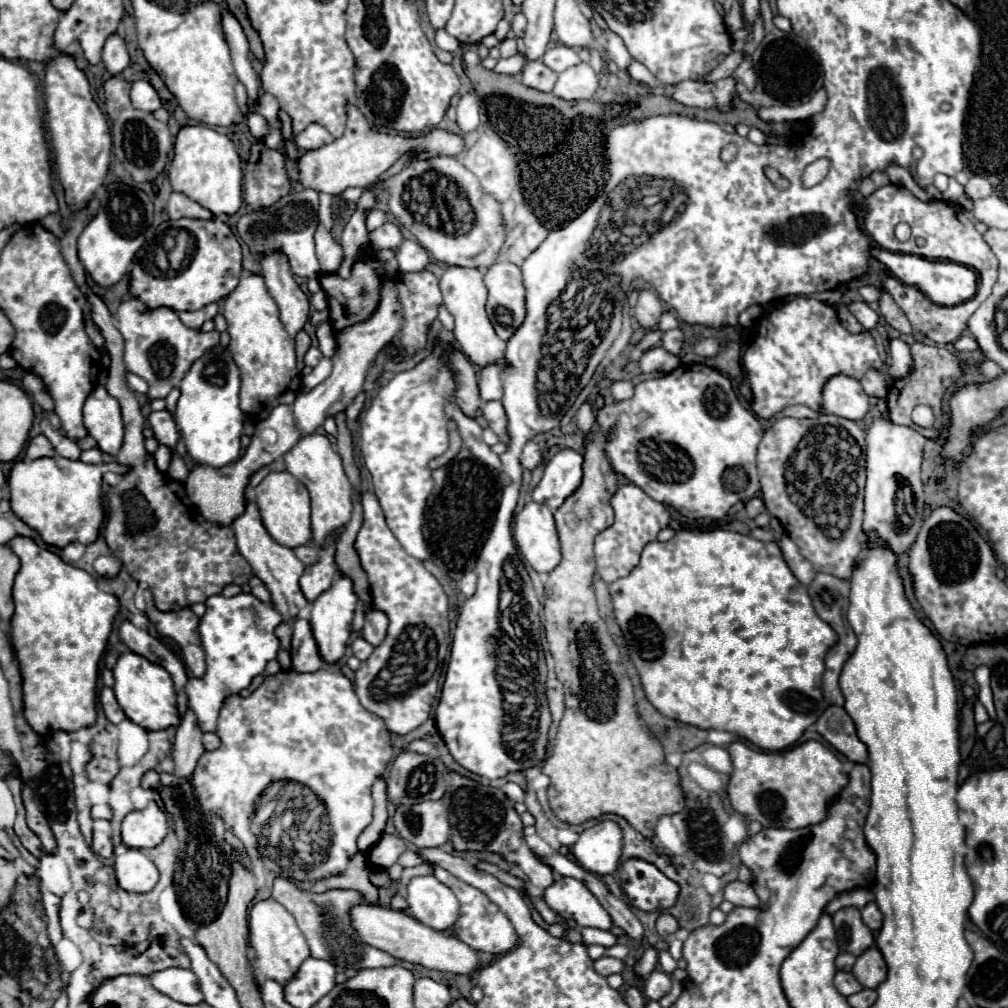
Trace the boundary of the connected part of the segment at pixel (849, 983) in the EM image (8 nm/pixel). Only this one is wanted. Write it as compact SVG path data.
M839 971L837 975L835 975L835 987L837 987L837 991L841 993L841 995L845 995L845 997L849 997L849 995L853 995L853 993L859 993L863 987L861 987L861 983L857 983L857 979L855 979L855 975L851 973L851 971Z

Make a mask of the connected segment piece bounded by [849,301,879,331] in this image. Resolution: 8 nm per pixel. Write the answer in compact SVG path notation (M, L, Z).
M863 301L851 303L849 309L851 309L851 313L859 319L859 323L861 323L867 331L875 329L875 325L879 323L879 313L877 313L875 309L871 309L871 307L869 307L867 303L863 303Z

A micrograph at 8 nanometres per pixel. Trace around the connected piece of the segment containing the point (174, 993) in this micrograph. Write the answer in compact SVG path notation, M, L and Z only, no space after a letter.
M171 967L171 969L149 975L149 979L155 989L159 989L161 993L165 993L167 997L171 997L179 1003L197 1005L203 1001L203 995L201 995L201 989L197 983L197 975L193 975L193 971L189 971L189 969Z

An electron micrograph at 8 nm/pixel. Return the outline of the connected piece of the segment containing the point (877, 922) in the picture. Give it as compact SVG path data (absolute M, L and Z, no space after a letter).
M873 901L861 909L861 917L863 917L863 923L873 931L881 929L881 925L883 925L883 915L881 915L877 903L873 903Z

